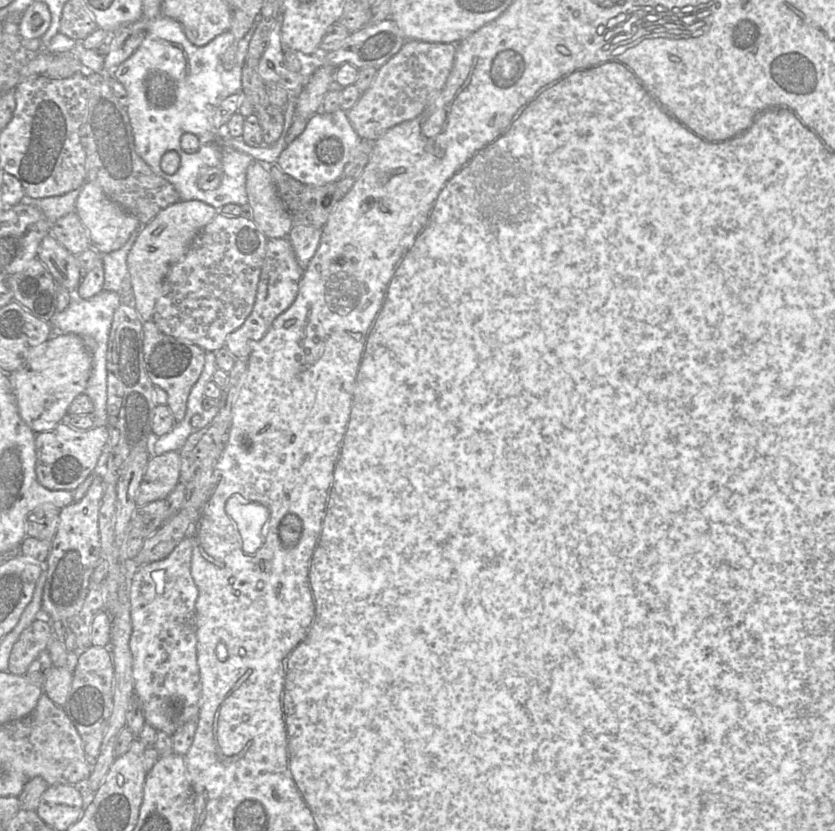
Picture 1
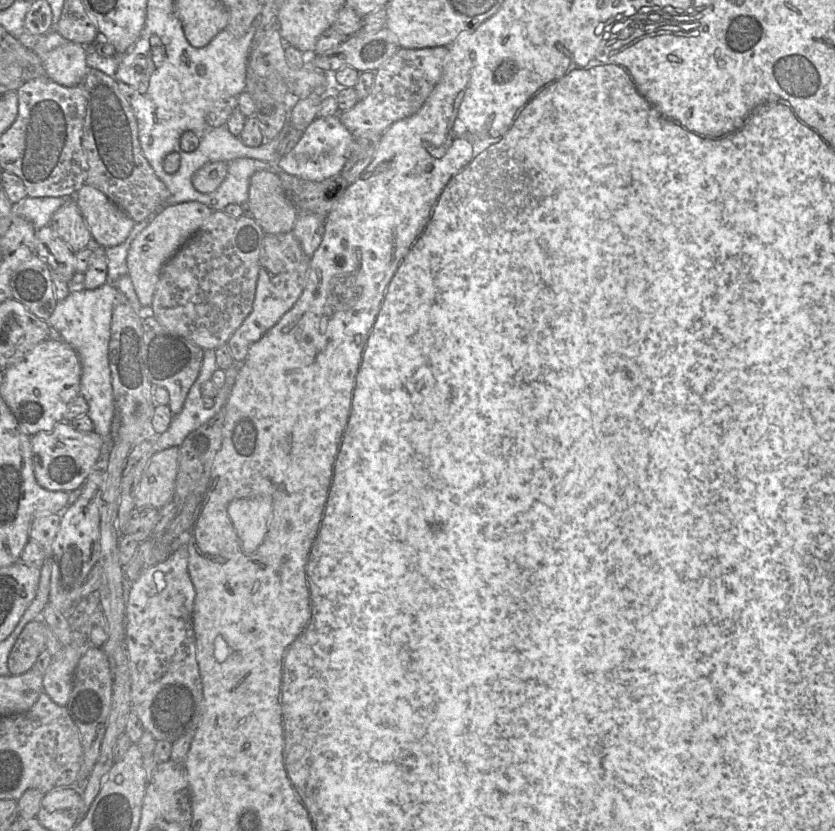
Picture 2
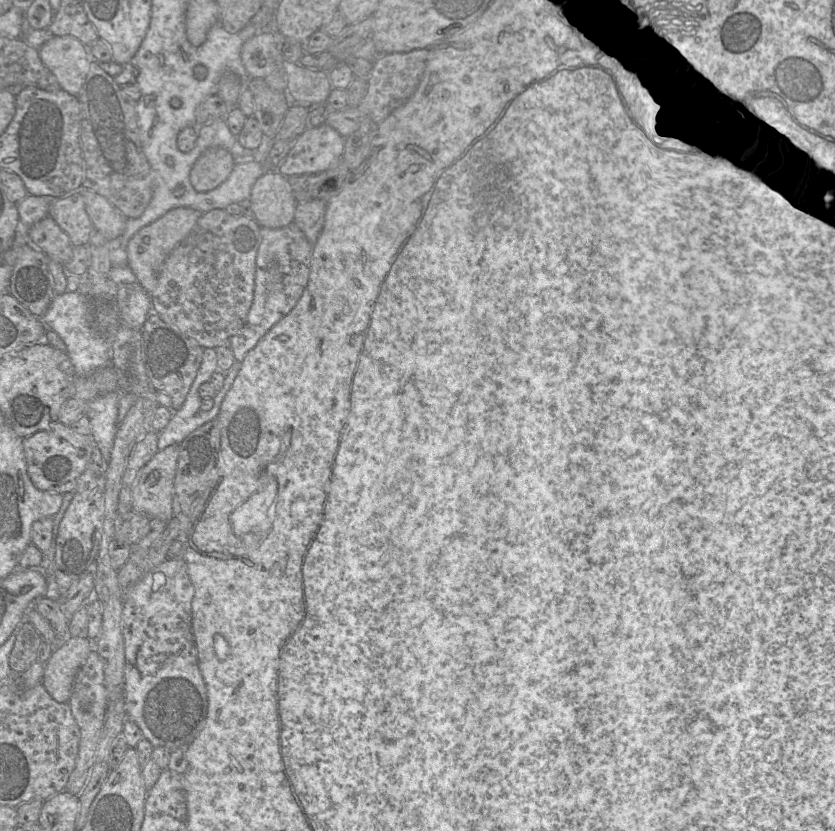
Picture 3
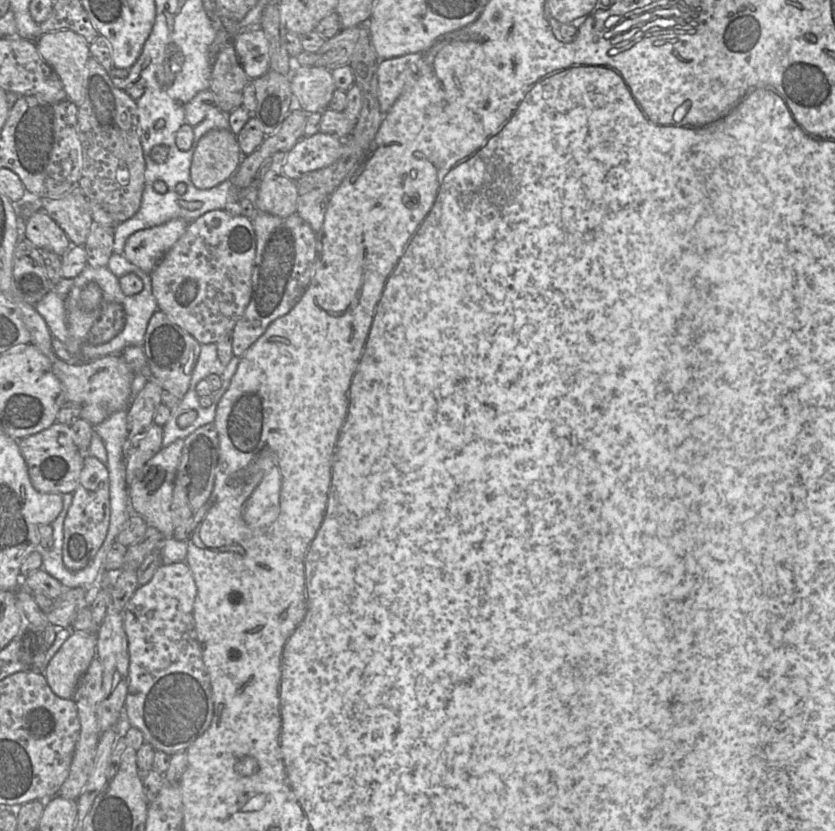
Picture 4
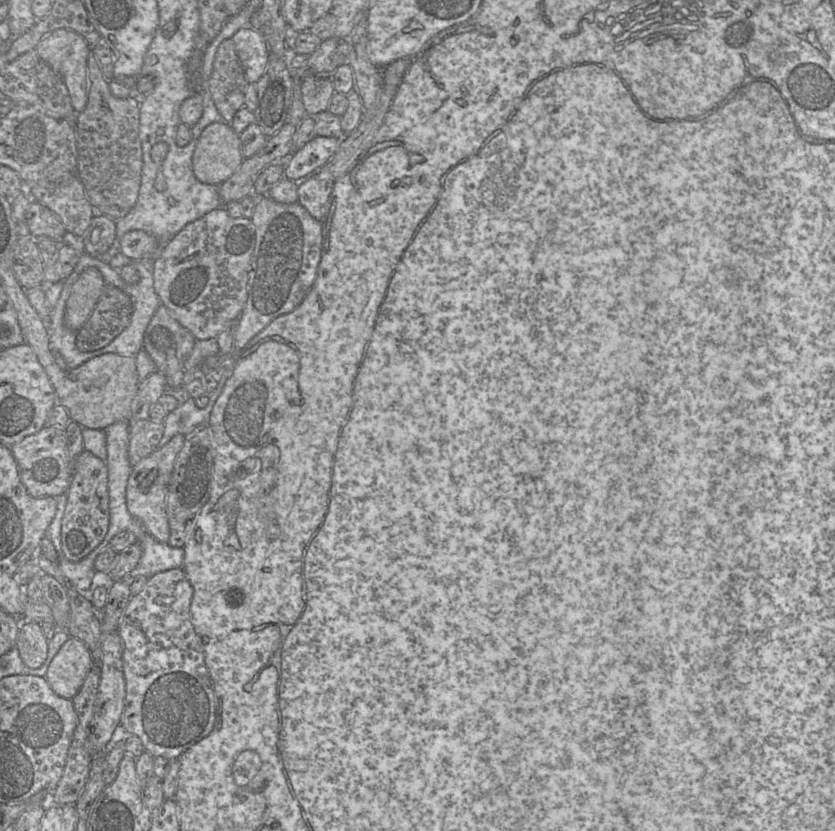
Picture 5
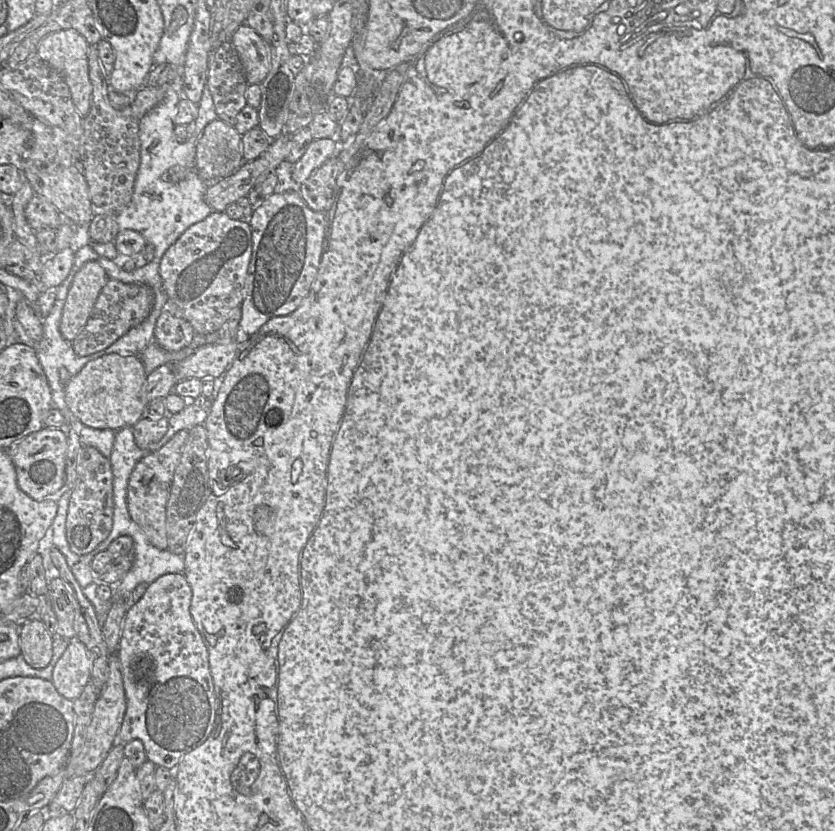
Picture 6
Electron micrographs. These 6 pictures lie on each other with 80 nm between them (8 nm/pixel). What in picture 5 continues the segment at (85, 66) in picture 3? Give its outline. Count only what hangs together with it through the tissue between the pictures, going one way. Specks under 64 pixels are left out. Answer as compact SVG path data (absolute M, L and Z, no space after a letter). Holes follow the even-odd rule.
M61 28L44 36L35 49L39 57L61 76L74 110L80 113L88 99L87 62L91 47L75 31Z

